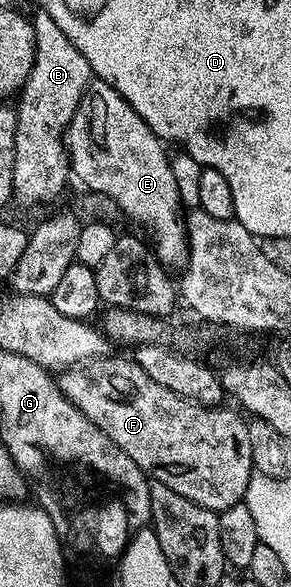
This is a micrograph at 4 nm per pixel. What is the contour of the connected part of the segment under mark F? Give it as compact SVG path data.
M124 357L124 359L112 358L93 359L91 363L82 363L79 367L63 368L58 375L61 393L95 427L102 429L102 433L106 433L106 437L110 437L110 441L114 441L114 445L118 445L118 449L122 449L122 453L126 453L126 457L130 457L130 461L134 461L134 465L141 467L149 480L166 485L166 489L174 489L174 493L182 493L182 497L194 501L194 505L202 505L206 509L217 513L224 511L227 507L234 506L235 503L241 502L248 488L248 483L252 480L254 474L247 422L243 418L240 420L232 411L224 411L225 408L223 406L203 407L201 403L191 403L189 399L183 399L178 393L170 393L170 389L162 389L162 385L158 385L158 381L153 381L151 377L146 377L146 373L142 373L142 369L138 369L138 365L130 357Z

